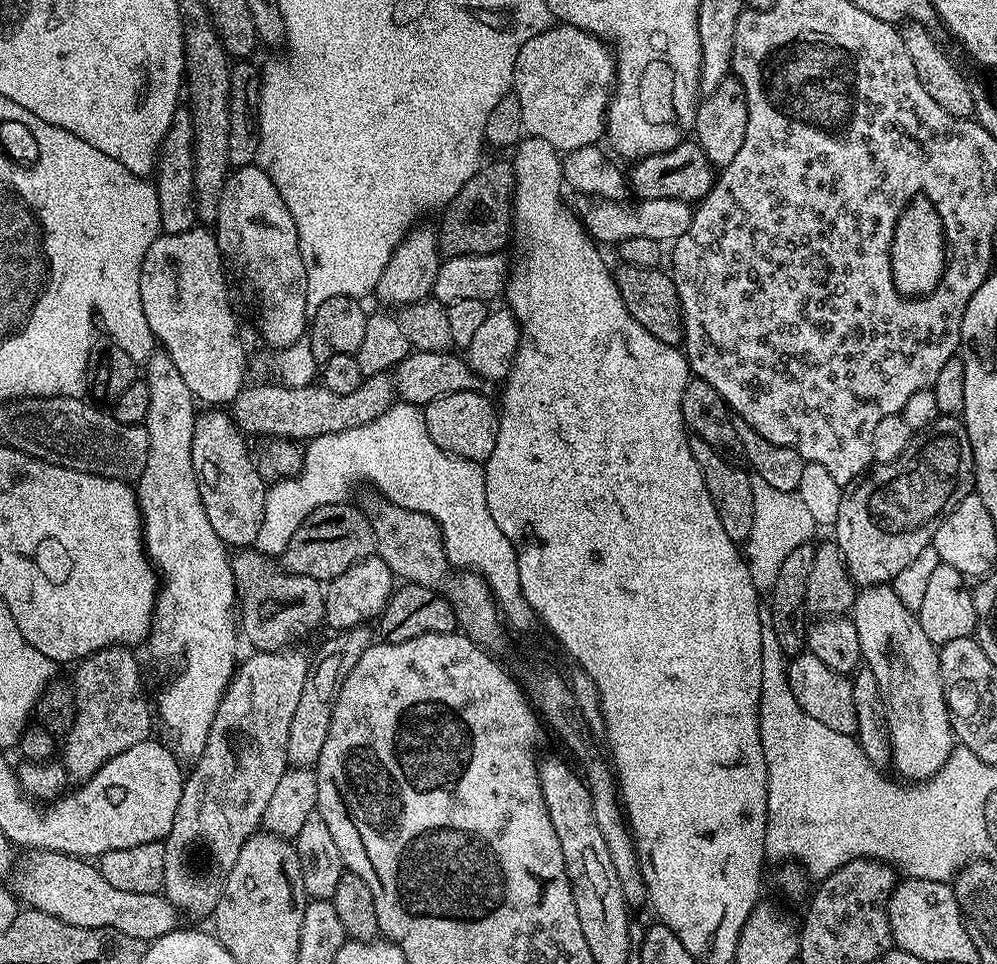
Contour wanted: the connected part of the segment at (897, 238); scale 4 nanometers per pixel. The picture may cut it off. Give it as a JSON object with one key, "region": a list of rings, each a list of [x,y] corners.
{"region":[[[923,196],[910,200],[899,216],[891,246],[891,274],[895,288],[903,296],[925,296],[941,280],[948,253],[941,217],[935,203]]]}

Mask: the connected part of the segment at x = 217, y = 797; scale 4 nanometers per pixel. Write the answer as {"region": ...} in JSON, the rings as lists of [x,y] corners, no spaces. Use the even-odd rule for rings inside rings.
{"region":[[[296,646],[282,648],[279,652],[256,650],[251,654],[253,656],[245,660],[243,657],[234,673],[234,679],[220,699],[210,734],[206,738],[206,746],[191,765],[192,773],[189,771],[184,781],[178,814],[174,814],[174,826],[170,826],[170,834],[162,841],[166,854],[163,895],[181,913],[189,912],[192,916],[215,913],[226,886],[226,878],[230,878],[230,870],[234,870],[238,853],[261,827],[266,806],[282,774],[290,766],[286,742],[290,742],[290,722],[298,706],[298,697],[302,695],[302,686],[306,686],[309,657],[307,660]]]}

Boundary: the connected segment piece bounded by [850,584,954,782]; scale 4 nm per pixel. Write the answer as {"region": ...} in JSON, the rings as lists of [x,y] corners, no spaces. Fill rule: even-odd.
{"region":[[[886,584],[857,591],[850,619],[858,630],[863,663],[878,678],[878,690],[882,690],[888,715],[888,741],[892,747],[891,767],[897,768],[905,781],[928,780],[942,769],[954,747],[937,645],[926,638],[919,615],[907,608]]]}

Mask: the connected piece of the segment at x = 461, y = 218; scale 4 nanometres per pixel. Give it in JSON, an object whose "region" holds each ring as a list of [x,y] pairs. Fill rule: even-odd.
{"region":[[[505,158],[482,164],[473,171],[470,182],[466,182],[466,186],[462,186],[462,190],[458,190],[454,199],[439,213],[438,239],[445,257],[485,256],[500,252],[508,236],[510,240],[513,235],[512,196],[516,193],[516,175],[512,161]]]}

